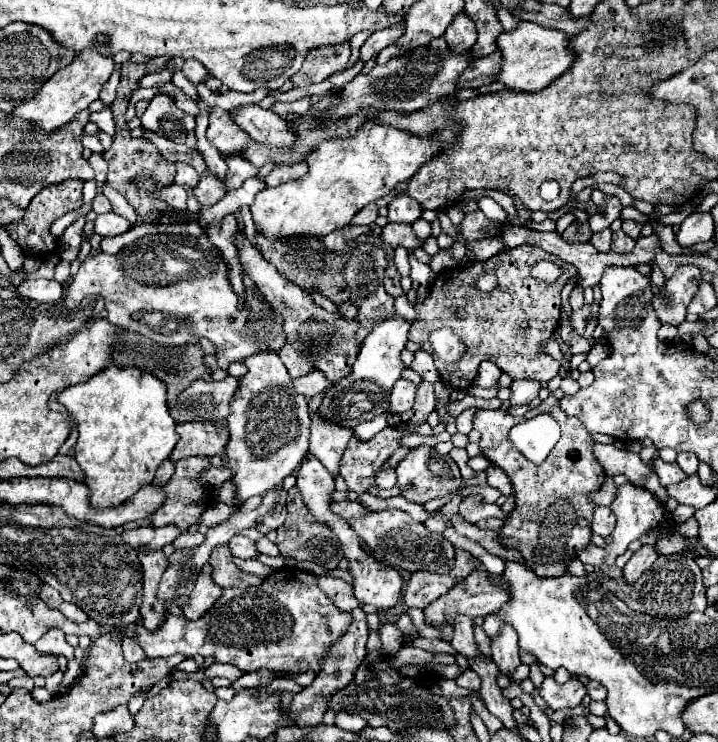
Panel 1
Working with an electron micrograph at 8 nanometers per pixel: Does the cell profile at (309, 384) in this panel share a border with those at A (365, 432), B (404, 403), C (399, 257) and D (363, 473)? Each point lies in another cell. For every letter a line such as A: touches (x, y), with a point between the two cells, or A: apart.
A: apart
B: apart
C: apart
D: apart

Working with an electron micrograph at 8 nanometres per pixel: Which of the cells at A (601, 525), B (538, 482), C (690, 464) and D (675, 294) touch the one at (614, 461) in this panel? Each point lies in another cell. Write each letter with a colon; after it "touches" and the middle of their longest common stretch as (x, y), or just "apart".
A: apart
B: touches (598, 460)
C: apart
D: apart

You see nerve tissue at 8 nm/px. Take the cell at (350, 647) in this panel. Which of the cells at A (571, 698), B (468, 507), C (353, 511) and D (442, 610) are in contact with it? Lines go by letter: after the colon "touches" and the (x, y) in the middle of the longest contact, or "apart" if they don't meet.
A: apart
B: apart
C: apart
D: apart

